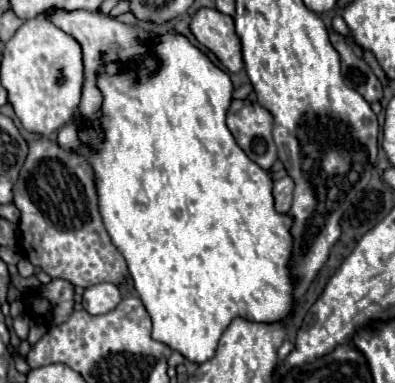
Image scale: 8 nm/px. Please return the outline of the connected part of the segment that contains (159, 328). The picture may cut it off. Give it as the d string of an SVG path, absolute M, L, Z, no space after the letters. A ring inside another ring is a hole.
M180 35L158 37L154 51L142 59L142 65L136 73L126 71L122 63L110 63L110 65L102 67L100 71L102 71L102 75L98 77L98 87L104 95L104 103L102 103L102 119L96 125L102 125L106 141L98 147L96 153L90 153L84 145L78 143L78 137L76 137L78 125L72 121L72 123L68 123L60 129L58 143L64 149L76 149L82 155L86 155L94 173L96 173L100 213L102 213L106 231L108 231L112 243L116 243L118 251L124 255L124 259L128 263L128 271L130 271L132 281L134 281L136 295L142 299L148 315L152 317L152 325L154 325L152 337L156 341L168 345L172 351L178 351L190 363L202 365L202 363L214 359L222 333L228 329L228 325L236 317L242 317L242 319L254 321L254 323L268 323L268 325L284 323L294 313L294 307L296 307L296 303L294 303L294 277L292 277L290 267L288 267L290 257L292 257L292 243L294 243L294 239L292 239L294 219L290 215L278 213L274 209L270 175L262 167L258 167L256 163L252 163L248 159L248 155L236 145L232 133L226 127L226 111L232 103L232 81L230 81L228 73L218 69L212 61L208 61L208 57L202 51L198 51L186 37L180 37Z

